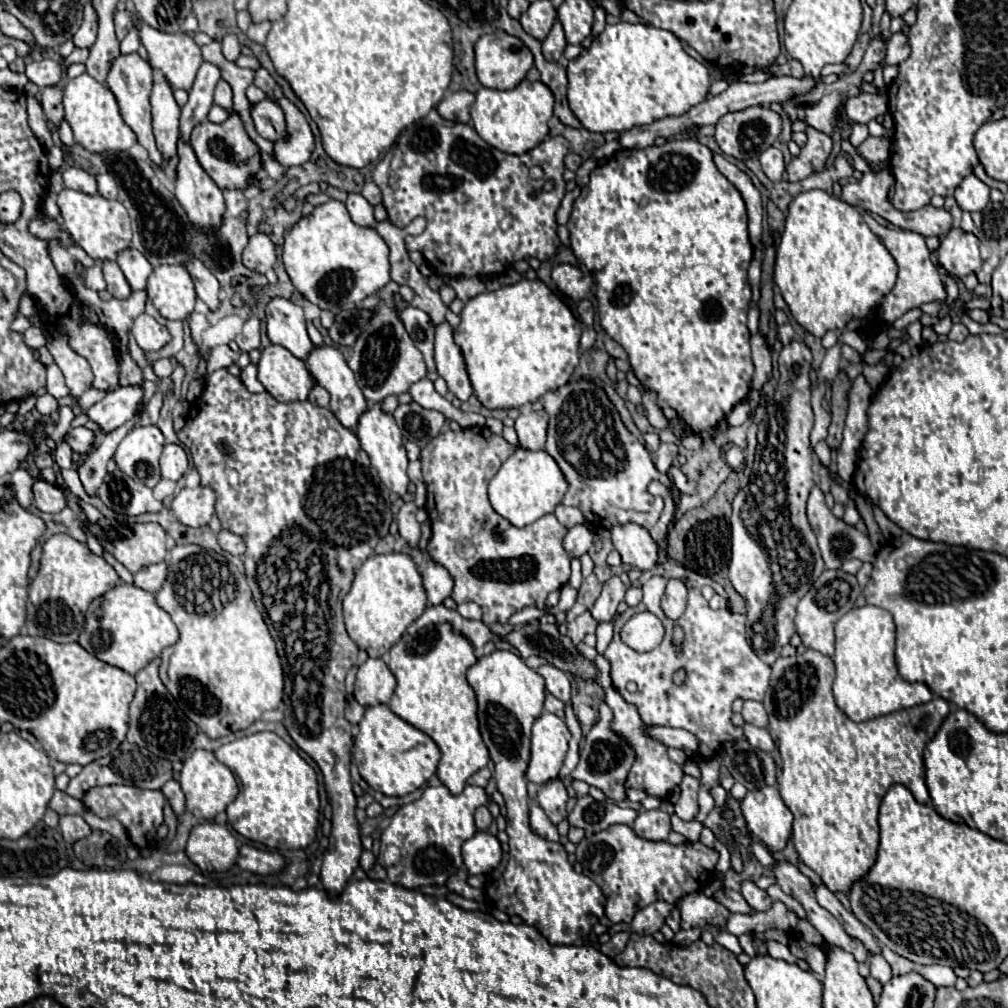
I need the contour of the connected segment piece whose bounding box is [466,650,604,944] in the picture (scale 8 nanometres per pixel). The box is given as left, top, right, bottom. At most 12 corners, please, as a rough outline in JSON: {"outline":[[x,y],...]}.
{"outline":[[510,650],[466,672],[506,800],[512,910],[550,944],[584,940],[604,894],[528,826],[544,678]]}

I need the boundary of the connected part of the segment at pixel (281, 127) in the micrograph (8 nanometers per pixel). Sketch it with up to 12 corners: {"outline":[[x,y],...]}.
{"outline":[[272,100],[252,104],[258,134],[270,142],[284,138],[282,108]]}

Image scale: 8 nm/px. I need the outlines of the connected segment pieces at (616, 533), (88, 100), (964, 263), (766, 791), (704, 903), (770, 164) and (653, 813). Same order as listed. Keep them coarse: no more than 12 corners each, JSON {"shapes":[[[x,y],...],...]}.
{"shapes":[[[612,526],[612,544],[624,564],[656,566],[658,546],[646,528]],[[68,80],[64,118],[92,154],[136,144],[108,86]],[[952,228],[940,264],[958,278],[982,266],[978,238]],[[776,786],[750,790],[740,808],[748,830],[782,850],[792,812]],[[704,892],[684,896],[678,908],[684,930],[724,926],[730,912]],[[778,148],[760,154],[764,174],[780,182],[784,174],[784,158]],[[644,810],[634,832],[652,842],[664,842],[670,816],[664,810]]]}

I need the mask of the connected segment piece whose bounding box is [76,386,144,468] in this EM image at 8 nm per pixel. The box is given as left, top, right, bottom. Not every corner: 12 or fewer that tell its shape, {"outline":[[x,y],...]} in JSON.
{"outline":[[122,386],[86,410],[98,424],[96,440],[78,468],[100,446],[100,440],[136,412],[142,386]]}

